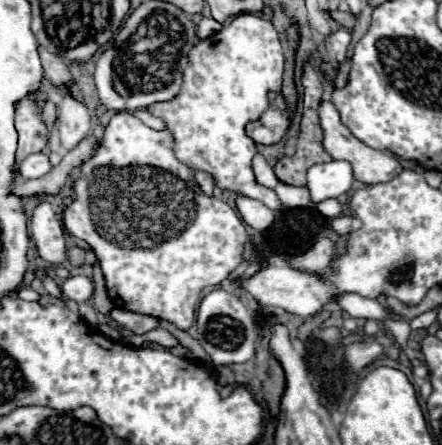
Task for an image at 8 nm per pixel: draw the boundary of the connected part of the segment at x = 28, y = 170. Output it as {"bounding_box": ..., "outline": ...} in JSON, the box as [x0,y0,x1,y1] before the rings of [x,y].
{"bounding_box":[19,152,51,180],"outline":[[[37,152],[37,154],[27,156],[21,162],[21,166],[19,166],[21,178],[25,178],[25,180],[29,180],[29,178],[41,178],[49,170],[51,170],[51,162],[49,162],[49,156],[45,152]]]}

